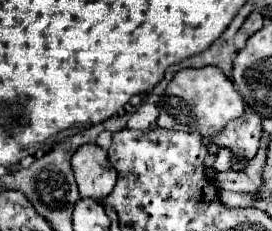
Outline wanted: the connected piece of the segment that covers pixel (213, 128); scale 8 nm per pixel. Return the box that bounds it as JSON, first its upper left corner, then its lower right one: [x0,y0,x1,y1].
[158,66,244,138]

